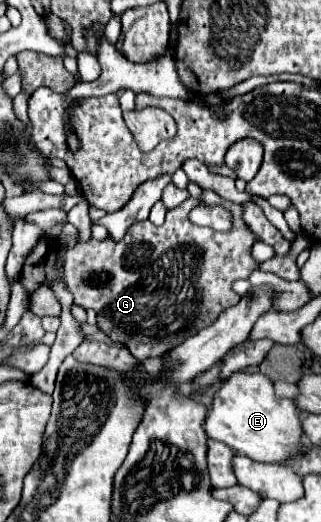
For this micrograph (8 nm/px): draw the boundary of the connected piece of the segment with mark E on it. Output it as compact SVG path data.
M232 373L214 393L204 419L204 431L210 439L222 441L236 453L262 463L282 463L302 447L302 427L292 399L278 397L272 381L262 373Z

